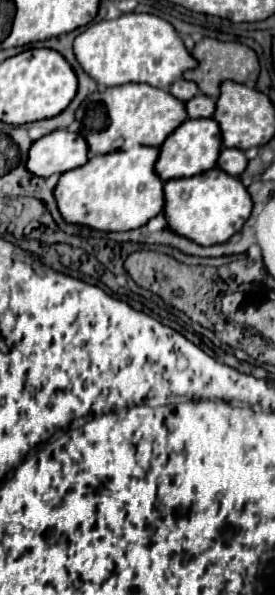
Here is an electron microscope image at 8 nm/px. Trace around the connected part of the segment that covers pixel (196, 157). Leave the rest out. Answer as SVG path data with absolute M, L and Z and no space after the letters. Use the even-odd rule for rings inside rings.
M214 118L186 120L160 146L160 158L156 162L156 172L164 182L174 180L174 178L190 178L190 176L202 174L216 166L220 150L222 150L222 134L220 134L220 126Z

